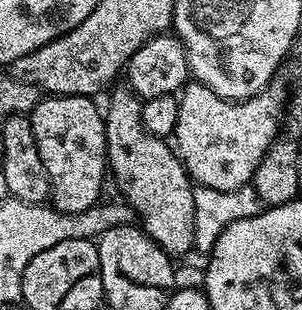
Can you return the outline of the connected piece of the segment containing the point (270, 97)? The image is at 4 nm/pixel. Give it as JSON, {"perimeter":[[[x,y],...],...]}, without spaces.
{"perimeter":[[[200,83],[186,84],[180,90],[175,149],[189,177],[198,186],[206,185],[215,191],[231,191],[252,182],[263,155],[280,134],[277,132],[281,129],[281,116],[285,113],[285,89],[277,84],[270,84],[262,93],[246,101],[228,101],[215,95],[211,87]]]}

